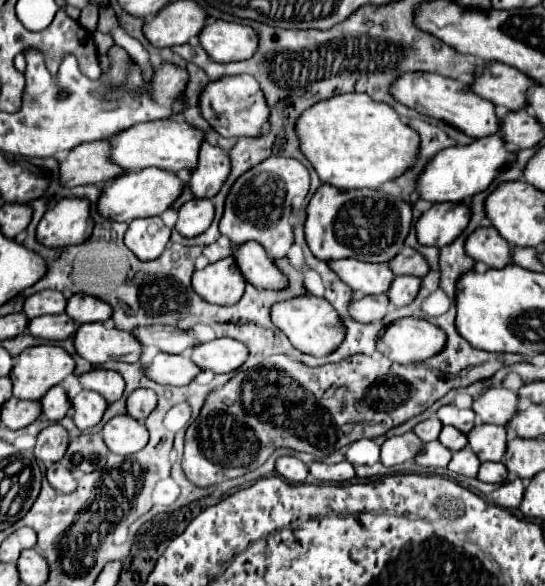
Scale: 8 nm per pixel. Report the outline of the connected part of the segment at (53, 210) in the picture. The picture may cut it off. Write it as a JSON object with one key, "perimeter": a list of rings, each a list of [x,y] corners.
{"perimeter":[[[87,198],[57,200],[37,226],[37,240],[51,248],[85,242],[93,232],[91,204]]]}

